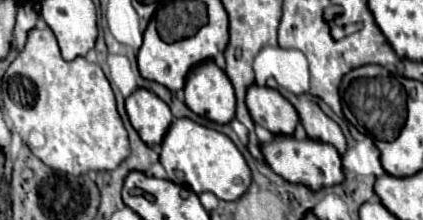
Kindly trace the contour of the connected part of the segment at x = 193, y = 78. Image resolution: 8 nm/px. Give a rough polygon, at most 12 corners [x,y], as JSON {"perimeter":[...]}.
{"perimeter":[[212,61],[194,65],[184,83],[186,105],[228,123],[236,97]]}

